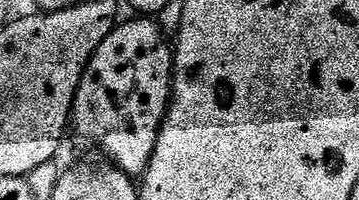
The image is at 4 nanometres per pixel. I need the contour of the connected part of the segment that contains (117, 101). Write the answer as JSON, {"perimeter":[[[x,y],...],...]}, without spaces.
{"perimeter":[[[134,19],[115,24],[114,29],[100,43],[94,58],[86,66],[80,87],[74,96],[72,133],[82,141],[95,145],[105,160],[135,179],[145,173],[156,151],[156,139],[162,130],[166,112],[170,109],[170,94],[174,88],[174,50],[167,34],[154,19]]]}

